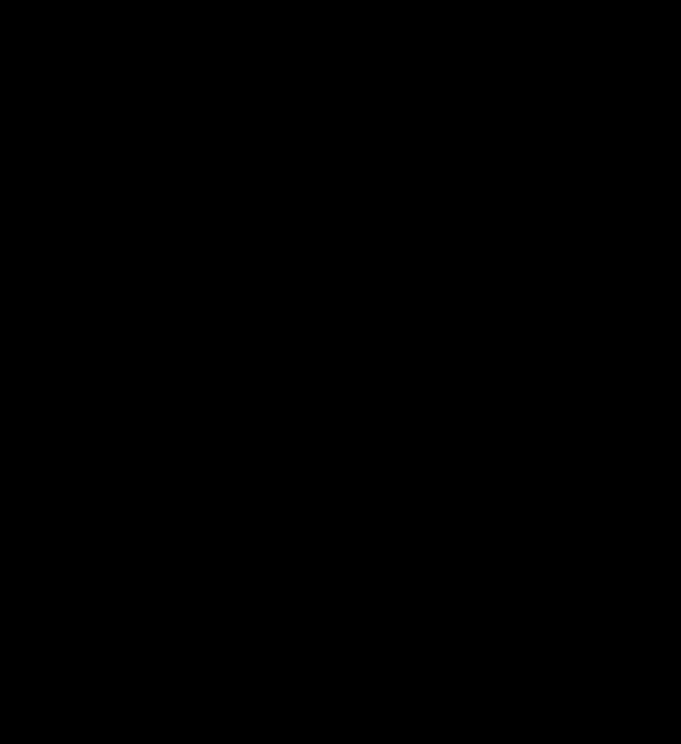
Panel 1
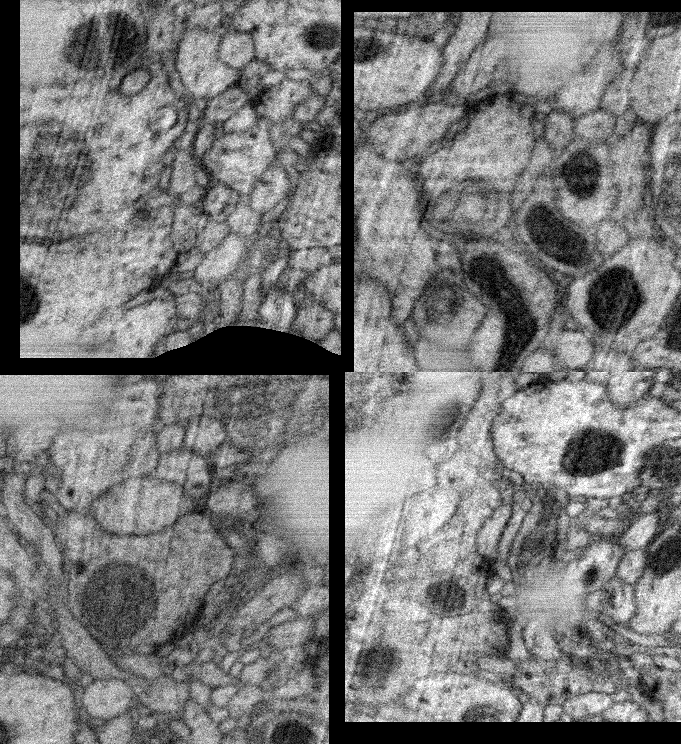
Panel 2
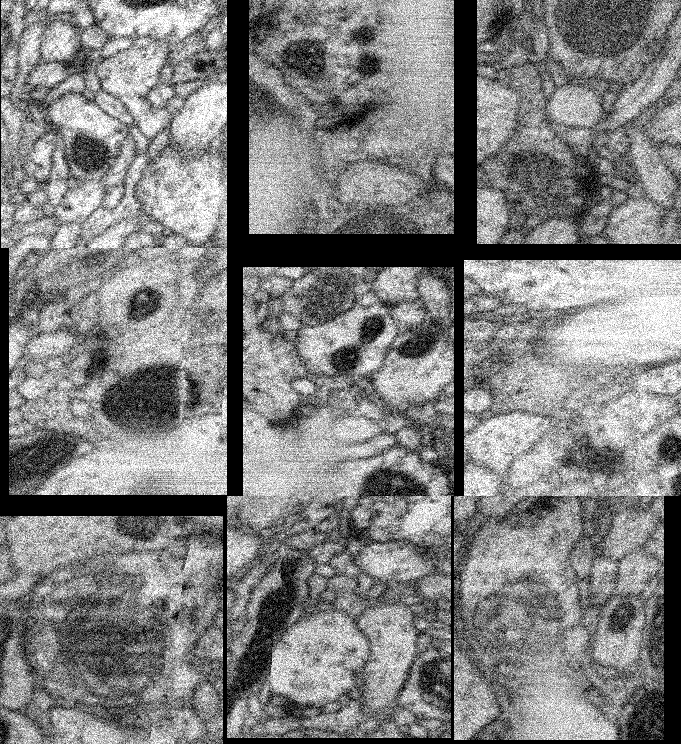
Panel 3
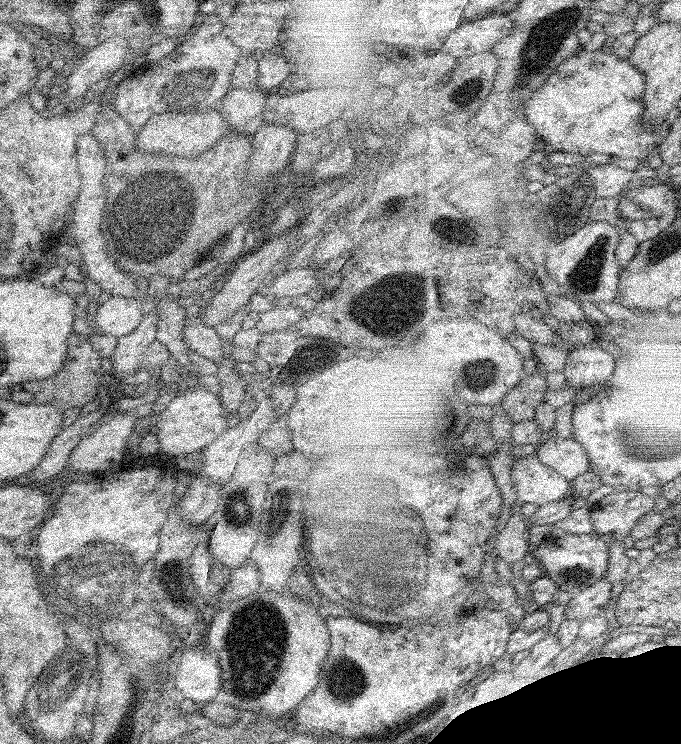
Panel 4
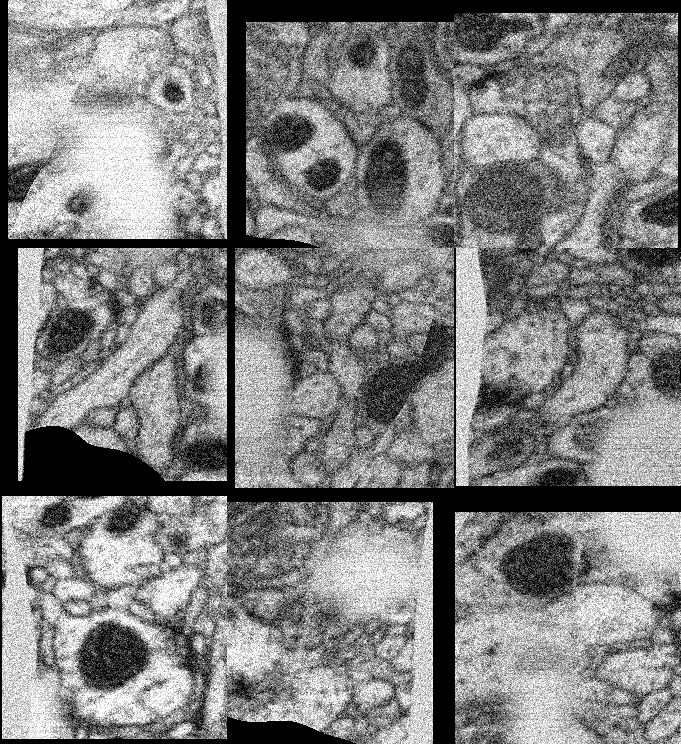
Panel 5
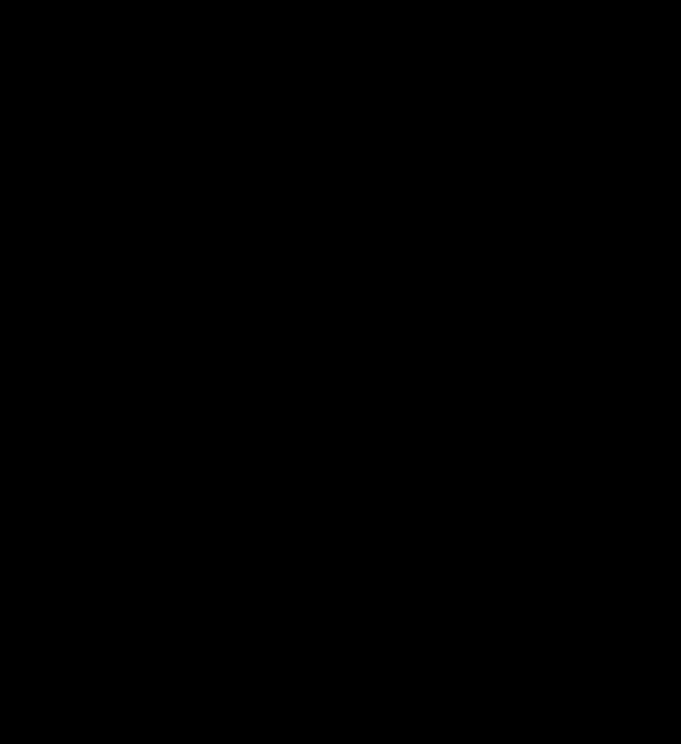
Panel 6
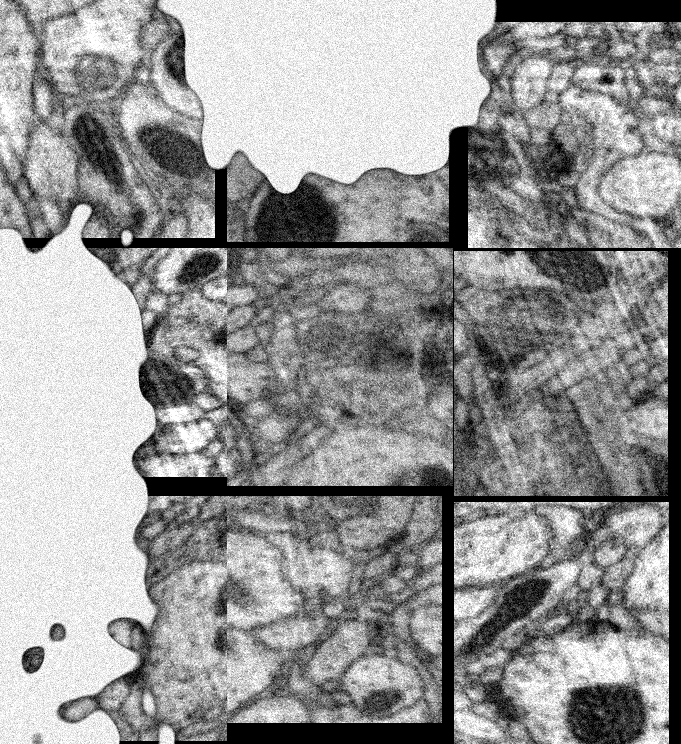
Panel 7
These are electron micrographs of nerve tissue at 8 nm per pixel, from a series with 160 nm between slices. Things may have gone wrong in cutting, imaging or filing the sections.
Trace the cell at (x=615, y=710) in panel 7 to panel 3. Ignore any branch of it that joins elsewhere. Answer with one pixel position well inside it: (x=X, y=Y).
(x=317, y=662)

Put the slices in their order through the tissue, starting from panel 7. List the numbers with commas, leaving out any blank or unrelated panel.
7, 2, 4, 3, 5

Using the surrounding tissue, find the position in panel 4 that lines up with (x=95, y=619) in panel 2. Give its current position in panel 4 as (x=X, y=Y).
(x=123, y=233)

